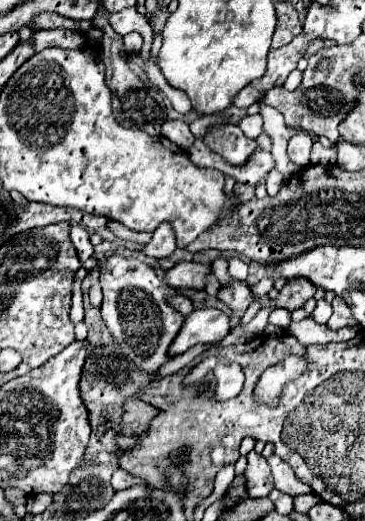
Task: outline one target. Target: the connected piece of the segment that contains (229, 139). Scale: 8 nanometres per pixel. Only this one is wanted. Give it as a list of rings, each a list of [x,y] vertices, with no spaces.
[[[229,122],[211,126],[207,130],[207,134],[203,136],[203,142],[207,142],[207,146],[215,154],[223,156],[233,166],[243,166],[249,160],[249,156],[253,154],[253,150],[257,148],[255,140],[247,138],[239,130],[239,126],[229,124]]]

